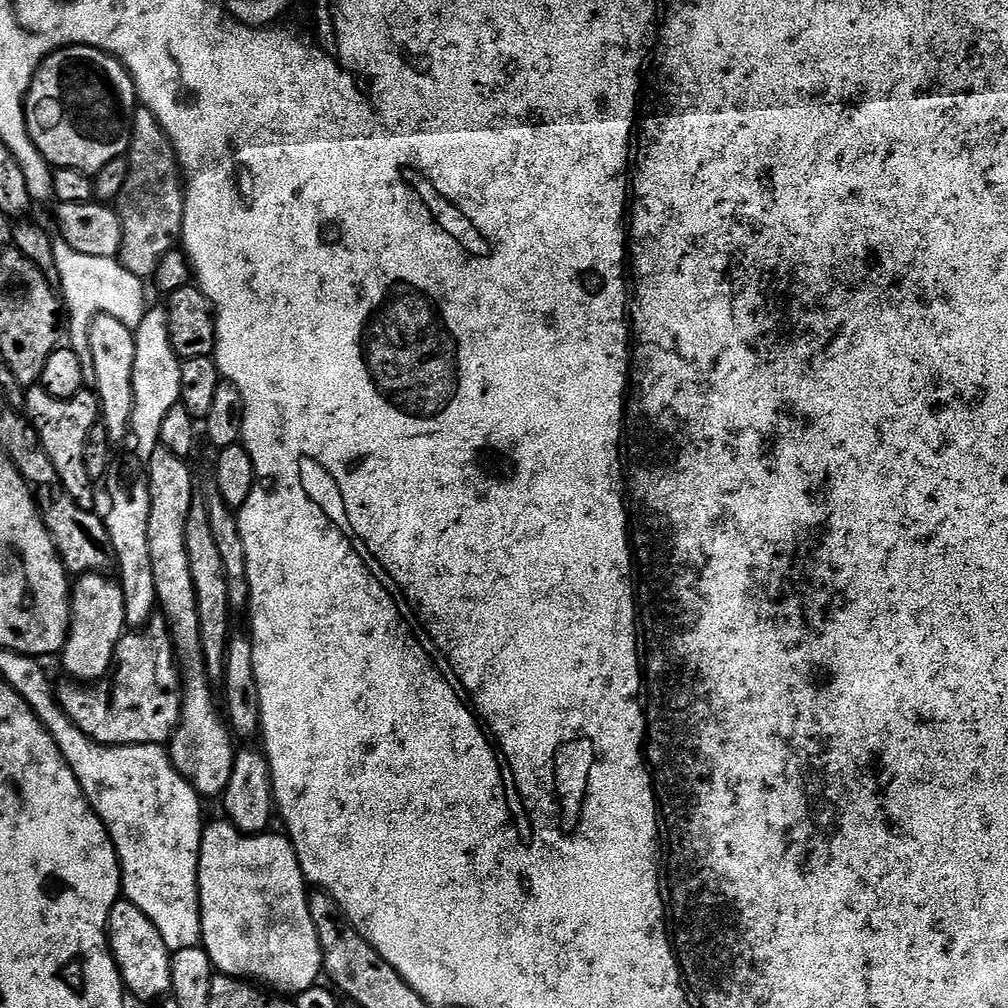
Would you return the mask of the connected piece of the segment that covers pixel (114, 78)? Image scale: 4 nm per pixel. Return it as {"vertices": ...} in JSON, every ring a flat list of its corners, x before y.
{"vertices":[[74,44,56,49,38,66,24,95,24,118,34,146,49,166,94,174,106,162,119,160,127,153,132,137,132,114,137,104,132,76,115,56,87,48,85,44]]}

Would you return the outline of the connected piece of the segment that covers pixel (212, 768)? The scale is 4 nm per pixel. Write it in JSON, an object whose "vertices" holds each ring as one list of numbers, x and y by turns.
{"vertices":[[180,403,170,408,166,419,162,422,160,431,161,447,154,450,148,463,148,485,150,486,150,567,154,569,154,590,159,611,168,622,172,631,172,645,176,651,176,663,180,665,182,673,182,706,180,707,180,721,170,741,170,755,172,764,186,782,202,798,208,796,223,797,226,786,230,782,230,774,234,766,237,749,232,748,234,737,218,707,218,700,212,697,213,681,209,680,204,667,202,640,199,637,198,609,195,601,194,583,190,578,189,561,186,548,183,544,187,515,190,514,194,491,192,491,192,472,183,460,194,446,195,423,192,416]]}

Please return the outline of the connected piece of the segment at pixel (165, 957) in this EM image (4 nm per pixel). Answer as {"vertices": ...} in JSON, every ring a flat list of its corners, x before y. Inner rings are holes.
{"vertices":[[119,899,108,915,108,942,112,949,112,957,116,959,116,969,120,972,120,981,124,983,125,989,132,992,140,1000,155,1002,171,993,172,975,172,953,169,952,166,942,162,942,162,934,134,906,126,899]]}

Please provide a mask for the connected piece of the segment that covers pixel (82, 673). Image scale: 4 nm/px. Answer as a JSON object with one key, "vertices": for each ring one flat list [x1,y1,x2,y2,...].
{"vertices":[[86,572,75,577,70,588,70,619,68,640,59,653,71,679,76,682,95,682,112,668,114,650,126,631,124,599,119,583,98,572]]}

